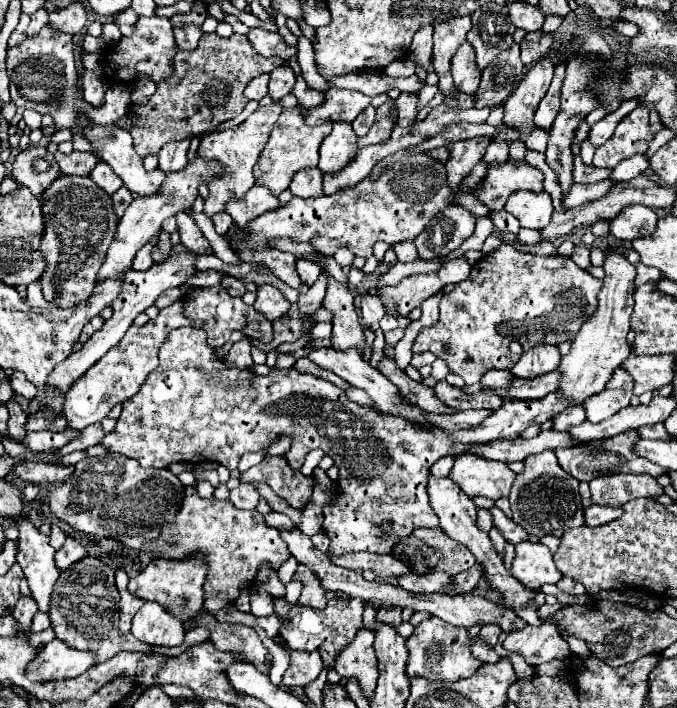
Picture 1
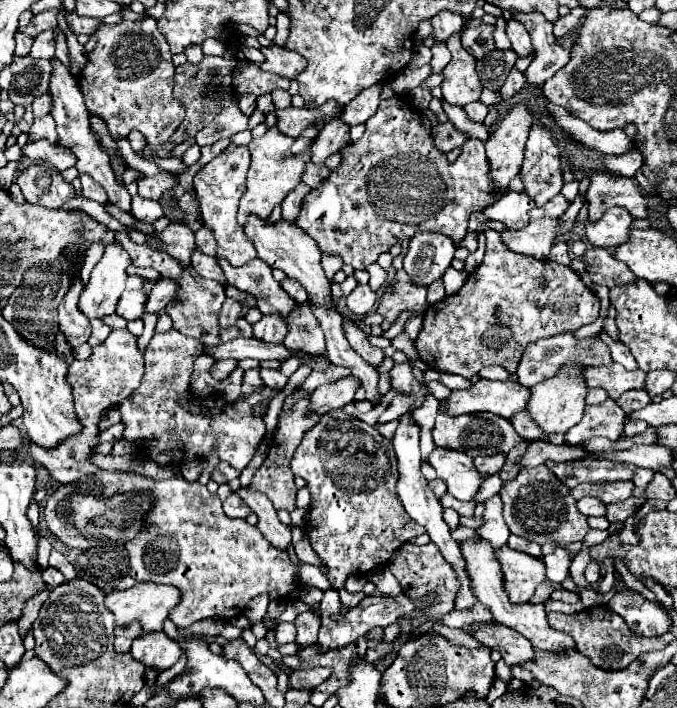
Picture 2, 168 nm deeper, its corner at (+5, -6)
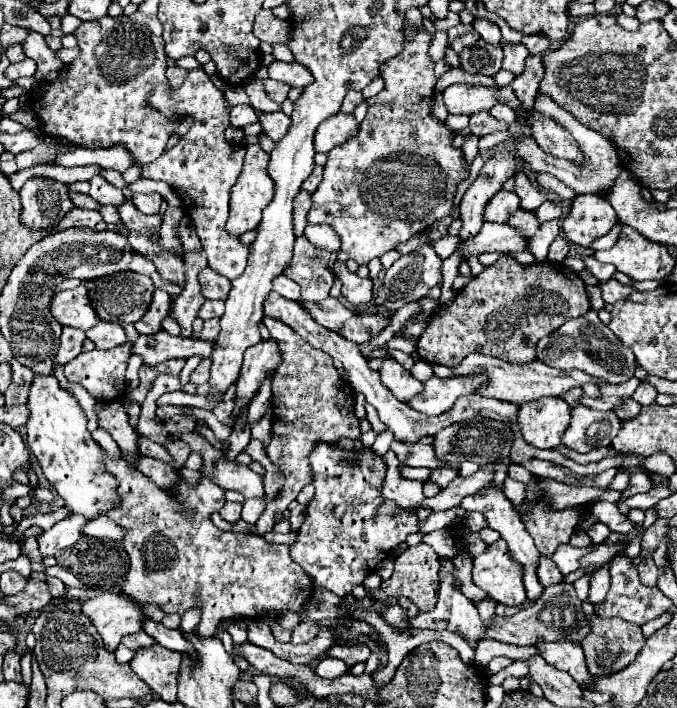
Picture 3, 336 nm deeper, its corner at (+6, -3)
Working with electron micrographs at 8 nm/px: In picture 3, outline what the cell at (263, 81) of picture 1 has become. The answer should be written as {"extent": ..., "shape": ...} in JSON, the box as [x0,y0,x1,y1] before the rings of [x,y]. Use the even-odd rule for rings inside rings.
{"extent":[230,106,258,128],"shape":[[[234,106],[230,112],[230,126],[234,128],[242,128],[246,124],[254,124],[258,122],[256,112],[250,106]]]}

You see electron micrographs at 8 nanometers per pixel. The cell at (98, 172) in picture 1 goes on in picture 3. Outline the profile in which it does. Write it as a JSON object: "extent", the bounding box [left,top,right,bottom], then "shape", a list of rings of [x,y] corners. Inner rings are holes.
{"extent":[88,176,124,206],"shape":[[[94,176],[92,180],[90,180],[90,192],[88,192],[98,204],[112,204],[112,206],[120,206],[120,204],[124,204],[124,194],[122,194],[122,190],[118,190],[118,188],[114,188],[112,184],[108,184],[102,176]]]}

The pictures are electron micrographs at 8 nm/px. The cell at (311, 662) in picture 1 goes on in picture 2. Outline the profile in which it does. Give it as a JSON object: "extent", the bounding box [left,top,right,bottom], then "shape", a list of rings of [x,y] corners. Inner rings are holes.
{"extent":[289,669,331,689],"shape":[[[293,669],[289,677],[289,689],[311,689],[323,683],[331,675],[331,669]]]}

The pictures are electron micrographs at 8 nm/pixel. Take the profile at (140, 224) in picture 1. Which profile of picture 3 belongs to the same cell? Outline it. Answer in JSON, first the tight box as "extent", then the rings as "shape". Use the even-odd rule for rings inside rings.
{"extent":[50,284,98,332],"shape":[[[84,284],[74,290],[54,294],[50,300],[50,314],[60,326],[78,328],[82,332],[88,332],[98,322],[98,316],[90,306],[88,290]]]}

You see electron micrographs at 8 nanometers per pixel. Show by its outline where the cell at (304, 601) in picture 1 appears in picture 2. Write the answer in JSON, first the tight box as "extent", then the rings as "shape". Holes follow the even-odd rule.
{"extent":[295,611,321,645],"shape":[[[307,611],[297,615],[295,619],[295,627],[297,627],[297,645],[305,645],[305,643],[315,643],[319,627],[321,627],[321,617]]]}

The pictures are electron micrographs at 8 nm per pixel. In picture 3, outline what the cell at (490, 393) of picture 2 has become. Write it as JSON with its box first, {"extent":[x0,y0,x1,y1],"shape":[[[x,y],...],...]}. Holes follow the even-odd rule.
{"extent":[406,376,486,416],"shape":[[[432,376],[424,382],[424,388],[414,398],[406,400],[410,408],[416,408],[416,412],[422,412],[426,416],[438,416],[442,412],[448,412],[458,396],[474,394],[480,384],[486,382],[486,376],[452,376],[452,378],[440,378]]]}

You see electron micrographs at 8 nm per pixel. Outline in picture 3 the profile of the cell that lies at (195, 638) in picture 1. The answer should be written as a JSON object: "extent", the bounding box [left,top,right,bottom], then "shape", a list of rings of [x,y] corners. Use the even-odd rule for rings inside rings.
{"extent":[228,620,248,644],"shape":[[[234,620],[234,622],[230,622],[228,632],[230,632],[230,636],[232,636],[232,640],[234,640],[236,644],[242,644],[242,642],[246,642],[248,626],[246,626],[244,620]]]}

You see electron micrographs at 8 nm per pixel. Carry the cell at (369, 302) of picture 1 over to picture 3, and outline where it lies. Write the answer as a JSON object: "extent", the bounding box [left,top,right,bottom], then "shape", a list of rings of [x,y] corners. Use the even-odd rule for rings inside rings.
{"extent":[334,262,372,308],"shape":[[[334,262],[334,276],[342,282],[342,296],[356,308],[368,308],[372,304],[372,280],[352,274],[344,262]]]}

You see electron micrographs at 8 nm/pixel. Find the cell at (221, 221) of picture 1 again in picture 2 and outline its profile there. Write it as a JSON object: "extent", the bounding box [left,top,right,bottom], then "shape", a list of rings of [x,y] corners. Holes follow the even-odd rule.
{"extent":[195,227,217,257],"shape":[[[201,227],[201,229],[195,233],[195,245],[197,245],[197,249],[203,251],[205,255],[215,257],[215,251],[217,251],[215,235],[211,235],[211,231],[207,231],[207,227]]]}

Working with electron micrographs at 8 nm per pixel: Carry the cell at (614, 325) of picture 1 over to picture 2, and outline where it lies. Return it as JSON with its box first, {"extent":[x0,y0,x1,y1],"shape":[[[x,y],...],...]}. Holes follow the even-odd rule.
{"extent":[527,363,589,433],"shape":[[[565,363],[559,369],[559,375],[553,375],[551,379],[545,379],[543,383],[531,387],[531,399],[529,399],[527,411],[545,433],[567,433],[567,429],[579,423],[579,419],[583,417],[585,399],[589,391],[583,379],[583,371],[585,371],[585,365]]]}

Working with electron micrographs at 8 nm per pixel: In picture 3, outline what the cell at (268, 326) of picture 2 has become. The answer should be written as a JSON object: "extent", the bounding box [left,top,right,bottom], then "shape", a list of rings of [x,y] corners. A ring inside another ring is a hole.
{"extent":[232,340,282,420],"shape":[[[276,340],[260,342],[254,348],[248,348],[244,352],[242,372],[240,372],[240,378],[236,382],[236,396],[234,396],[236,406],[232,410],[232,418],[234,420],[244,414],[244,410],[250,404],[250,400],[260,390],[262,382],[276,372],[280,360],[282,358],[280,358],[280,350],[278,350],[278,342]]]}

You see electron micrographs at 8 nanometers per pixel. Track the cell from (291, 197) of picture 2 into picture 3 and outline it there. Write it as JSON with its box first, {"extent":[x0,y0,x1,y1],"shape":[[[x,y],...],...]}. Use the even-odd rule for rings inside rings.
{"extent":[294,190,310,236],"shape":[[[300,190],[294,200],[294,234],[302,236],[306,228],[306,214],[310,210],[310,194],[306,190]]]}

